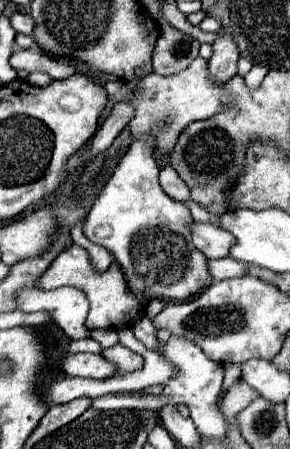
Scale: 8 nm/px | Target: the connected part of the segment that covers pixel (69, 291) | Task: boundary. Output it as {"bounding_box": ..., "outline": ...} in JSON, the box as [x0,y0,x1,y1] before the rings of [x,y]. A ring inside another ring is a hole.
{"bounding_box":[17,286,89,340],"outline":[[[69,286],[57,290],[21,290],[17,302],[21,302],[19,310],[23,312],[47,312],[71,340],[89,338],[89,330],[85,328],[89,300],[81,290]]]}

